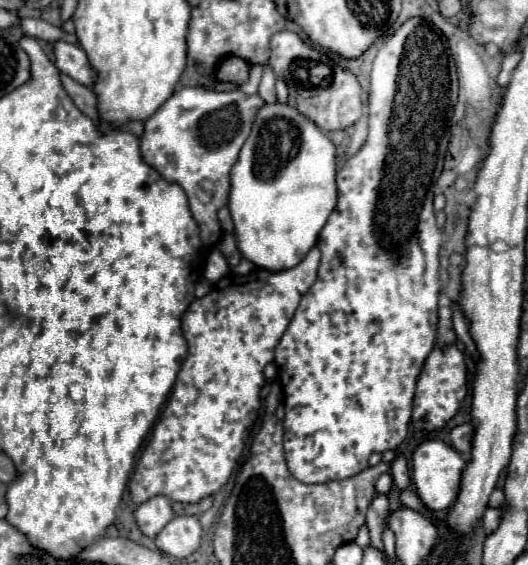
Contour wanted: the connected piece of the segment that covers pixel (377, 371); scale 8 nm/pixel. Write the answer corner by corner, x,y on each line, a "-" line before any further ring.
412,17
404,21
396,33
388,35
386,41
380,45
378,55
372,63
372,77
370,77
370,105
368,105
368,139
362,145
362,149
346,161
346,165
338,171
338,205
328,217
328,223
318,235
318,249
322,251
320,267
318,267
318,279
310,287
310,291
302,297
288,329
284,331
278,347
276,347
276,365
280,383
284,389
284,453
288,461
290,473
302,481
302,483
328,483
336,479
346,479
362,469
368,467
370,453
396,449
408,435
408,423
412,415
412,399
416,389
416,379
422,373
424,361
428,353
436,345
436,329
438,329
438,293
440,293
440,281
438,281
438,265
440,265
440,237
442,231
436,227
434,217
434,185
440,177
444,155
450,141
450,123
452,113
456,105
458,95
458,79
452,79
450,73
452,61
448,51
448,41
444,33
430,21
422,17

